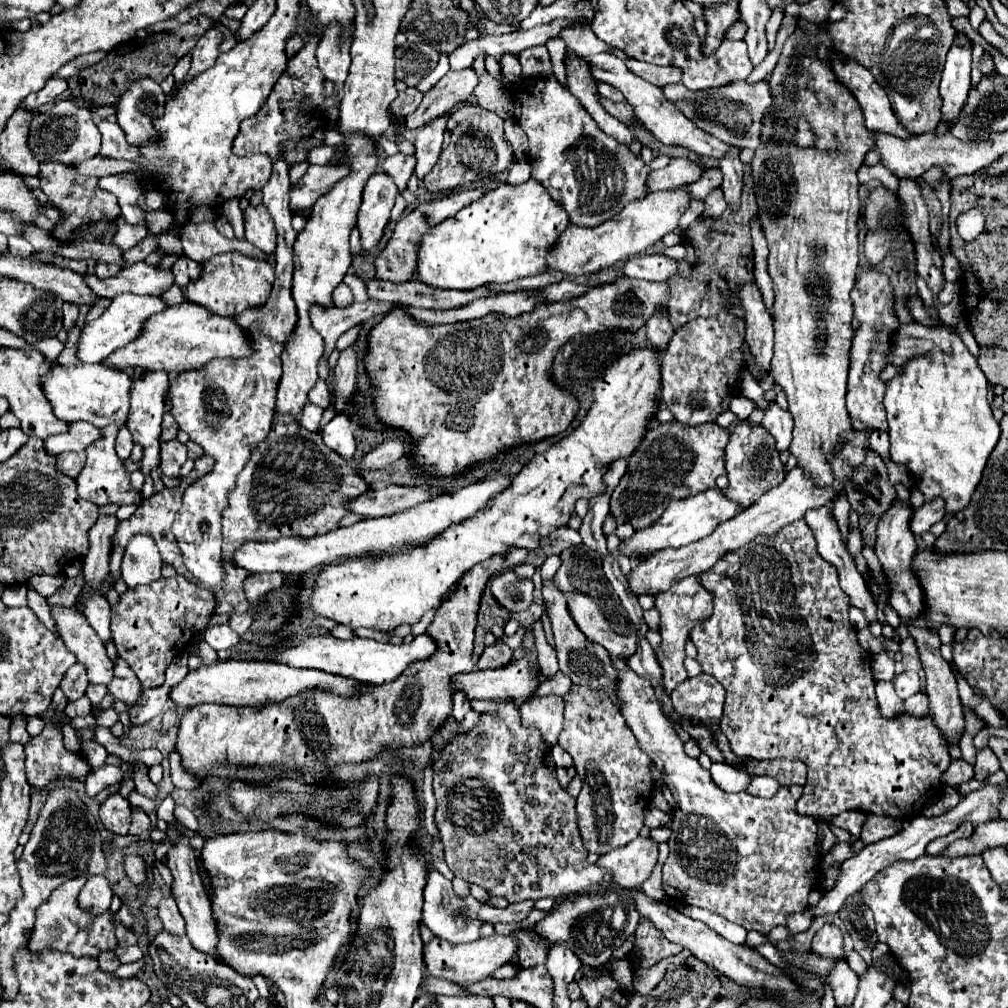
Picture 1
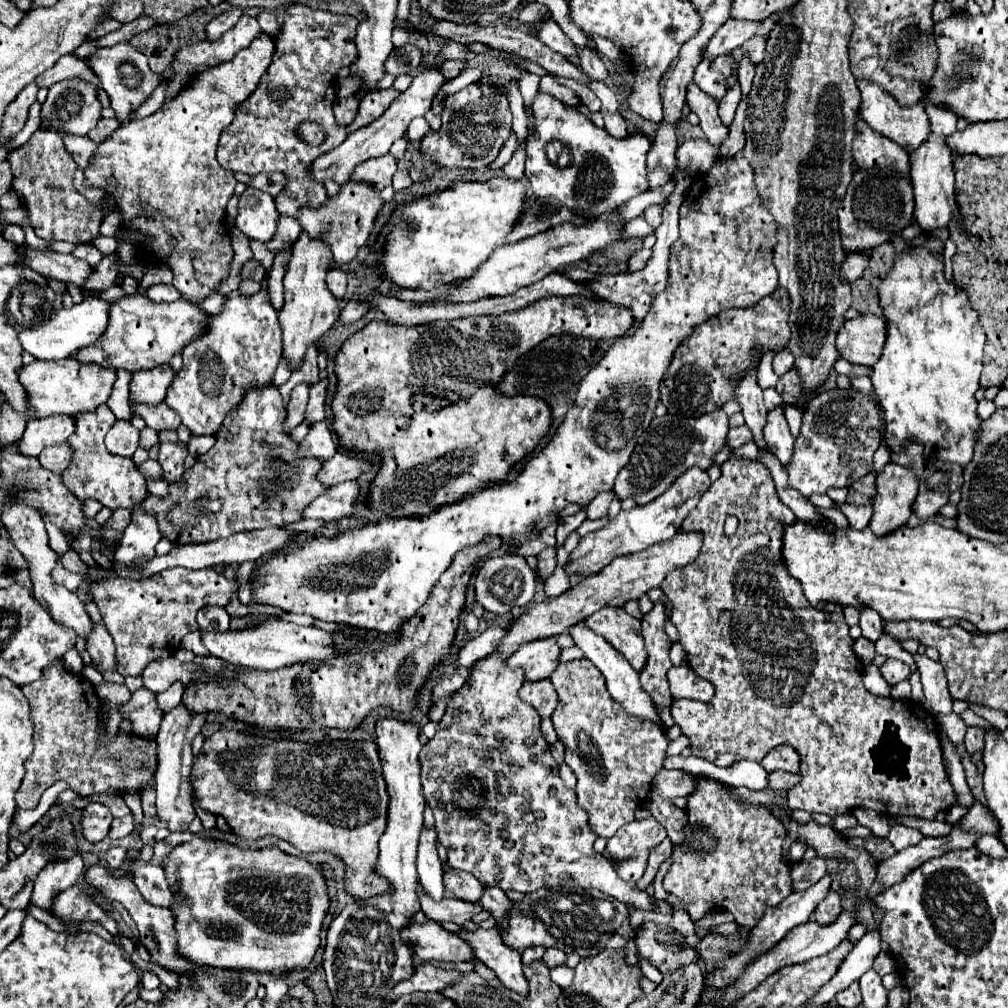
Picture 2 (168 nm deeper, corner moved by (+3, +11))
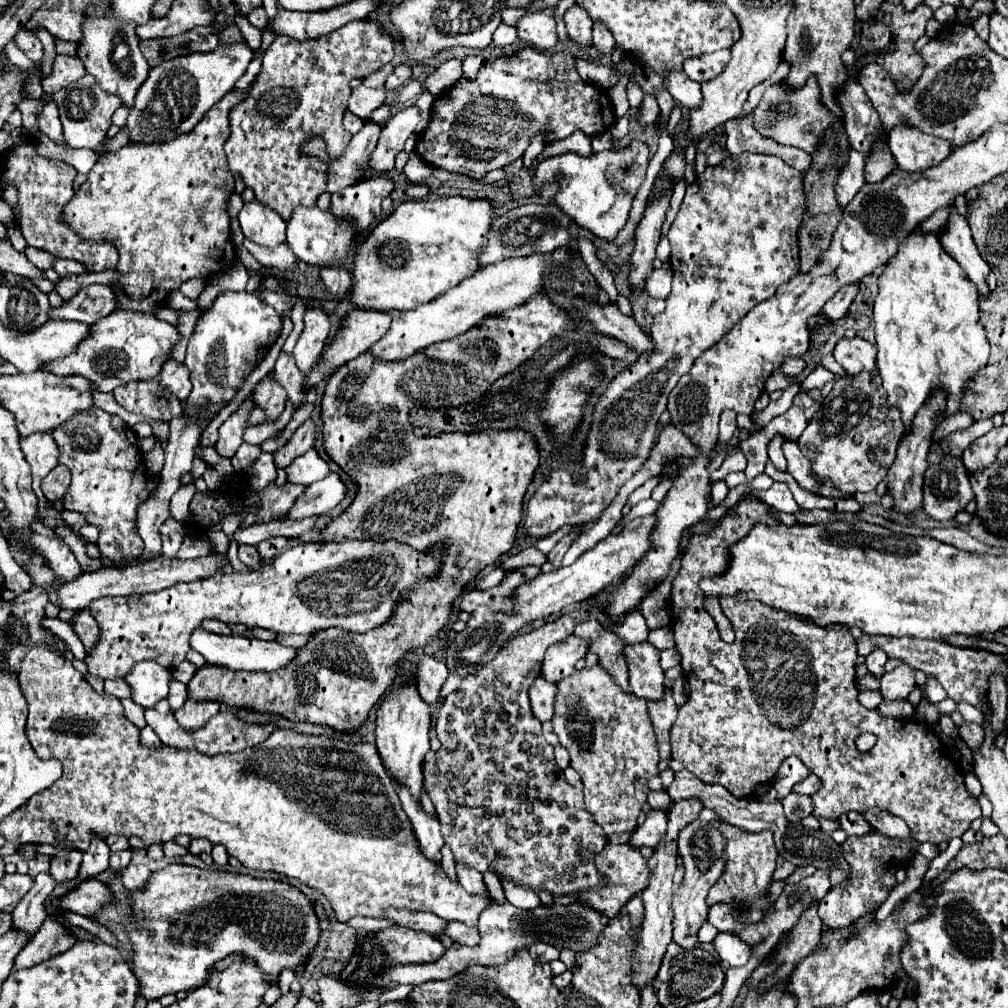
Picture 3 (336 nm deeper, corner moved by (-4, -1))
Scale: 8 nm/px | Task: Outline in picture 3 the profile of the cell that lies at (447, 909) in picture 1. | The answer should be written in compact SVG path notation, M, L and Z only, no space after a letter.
M392 777L394 785L396 785L396 791L398 791L398 797L402 801L402 807L406 811L406 815L410 817L412 821L412 827L414 827L414 833L420 841L420 849L422 853L432 859L434 863L440 863L440 849L444 845L444 839L440 835L440 823L434 815L426 813L422 809L422 805L412 797L412 793L408 791L408 787L404 787L402 783L398 783L394 777Z

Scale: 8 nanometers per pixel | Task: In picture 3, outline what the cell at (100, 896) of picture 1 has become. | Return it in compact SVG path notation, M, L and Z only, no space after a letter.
M48 917L38 929L38 933L28 941L28 945L16 955L12 971L38 965L44 959L50 959L52 955L64 953L74 945L74 941L76 939L68 935L66 927L56 917Z

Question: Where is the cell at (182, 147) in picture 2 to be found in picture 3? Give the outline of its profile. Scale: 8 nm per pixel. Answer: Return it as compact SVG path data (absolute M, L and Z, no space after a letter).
M230 91L228 95L224 95L224 99L220 99L220 103L216 103L216 107L212 107L212 111L208 111L208 115L190 131L190 133L184 133L184 135L178 135L178 139L174 141L168 141L168 143L158 143L158 145L138 145L138 143L132 143L132 145L124 145L118 153L112 153L112 155L100 155L98 163L92 167L92 173L88 173L88 181L80 185L80 189L74 193L74 197L70 199L70 203L64 205L64 223L68 227L72 227L72 231L76 231L76 235L82 235L82 239L90 239L90 241L96 241L96 243L112 243L116 249L118 249L118 265L116 265L116 271L122 275L118 277L110 287L116 295L116 309L132 309L132 311L140 311L140 313L152 313L154 307L162 307L166 305L166 299L168 299L168 293L178 289L184 281L192 279L192 277L208 277L208 275L214 275L214 273L220 273L226 265L230 265L234 259L236 259L236 251L234 251L234 243L230 239L230 219L228 219L228 213L226 213L226 201L228 197L234 193L234 175L228 171L228 165L226 165L226 155L224 155L224 141L228 139L228 133L230 133L230 123L228 123L228 111L238 105L242 99L246 97L246 93L236 93L236 91Z

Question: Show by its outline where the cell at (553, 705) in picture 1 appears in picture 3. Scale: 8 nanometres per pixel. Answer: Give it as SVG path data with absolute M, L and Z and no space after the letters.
M538 675L528 691L530 703L532 703L532 713L540 721L550 721L554 715L554 697L556 697L556 687L544 679L544 675Z

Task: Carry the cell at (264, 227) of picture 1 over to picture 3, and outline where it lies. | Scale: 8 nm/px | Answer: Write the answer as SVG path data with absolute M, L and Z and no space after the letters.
M260 201L244 203L238 213L238 221L244 237L258 245L276 247L286 239L286 221Z

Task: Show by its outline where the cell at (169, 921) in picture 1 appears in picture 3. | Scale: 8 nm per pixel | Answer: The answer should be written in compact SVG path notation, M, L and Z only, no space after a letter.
M130 863L128 867L124 867L120 871L120 879L122 879L122 883L124 883L124 887L128 891L136 891L136 889L146 887L148 877L150 877L150 869L146 865L134 865L134 863Z

